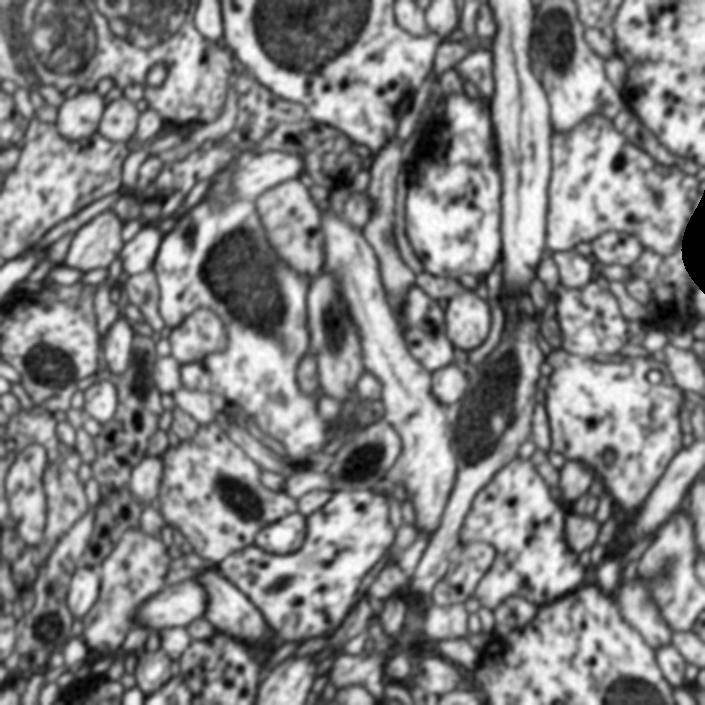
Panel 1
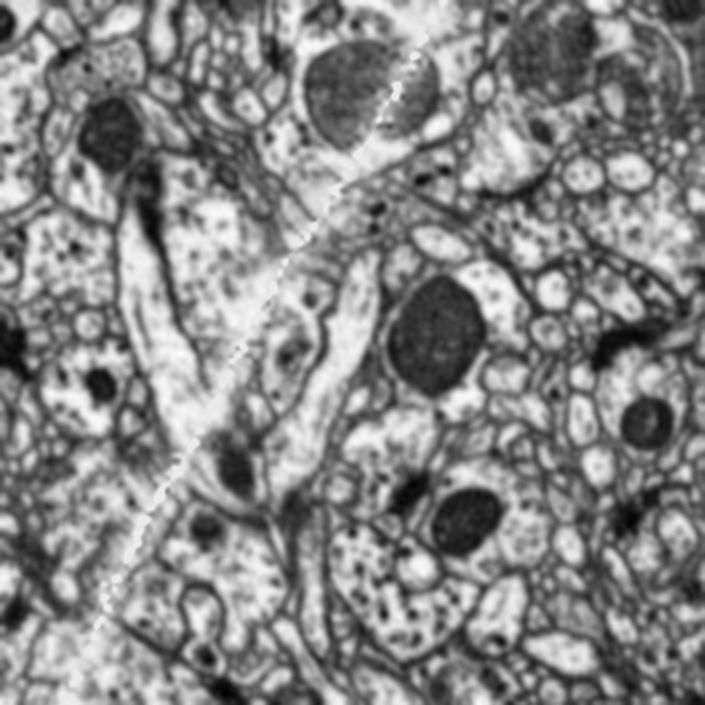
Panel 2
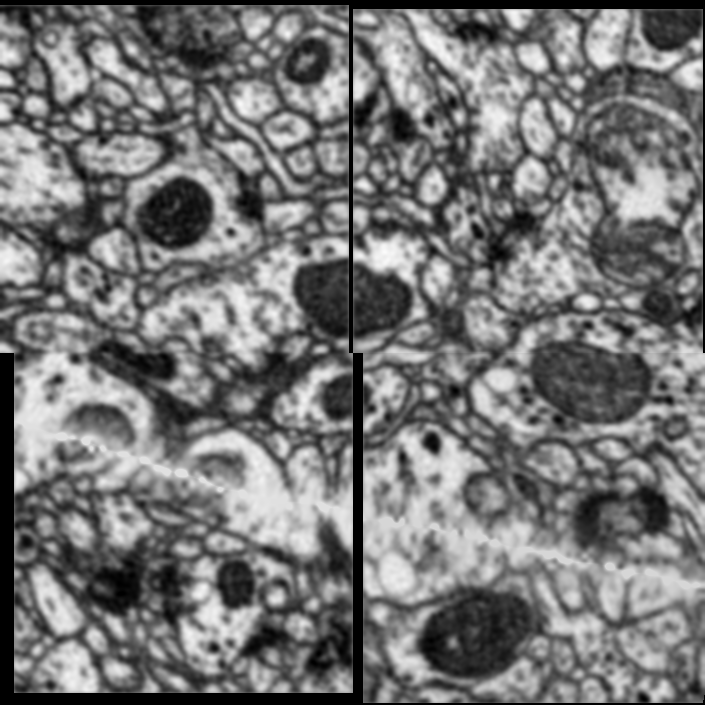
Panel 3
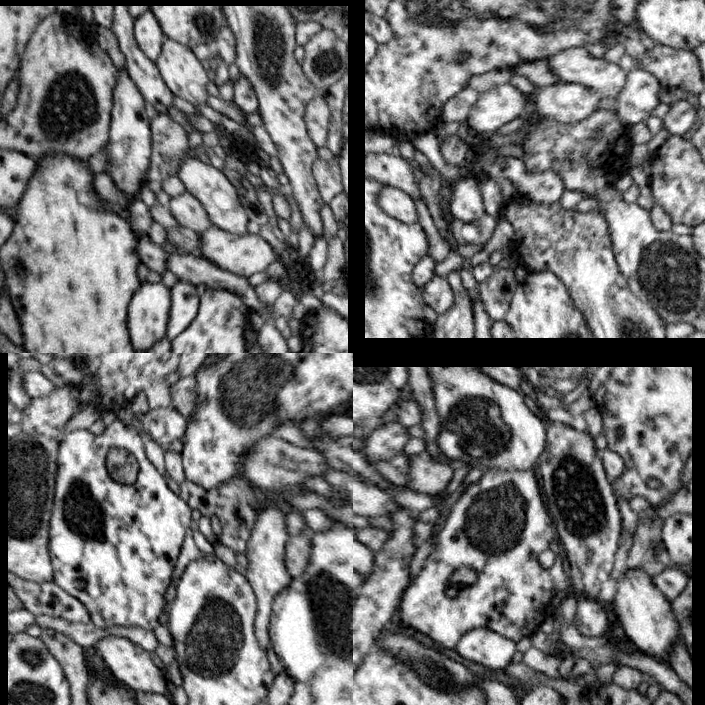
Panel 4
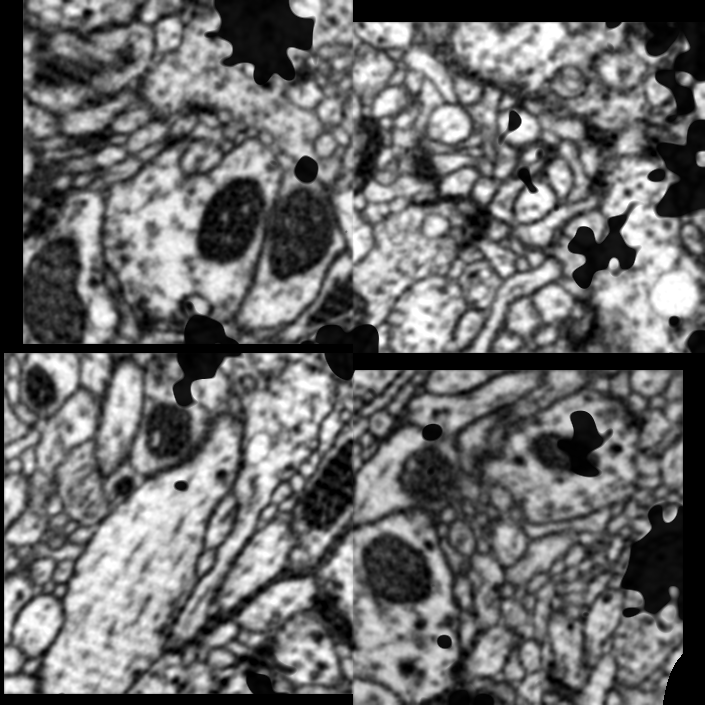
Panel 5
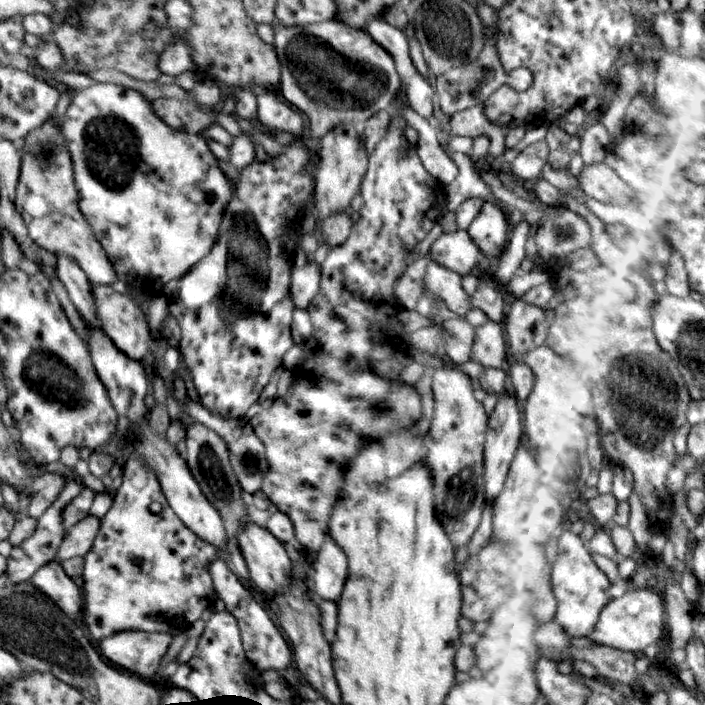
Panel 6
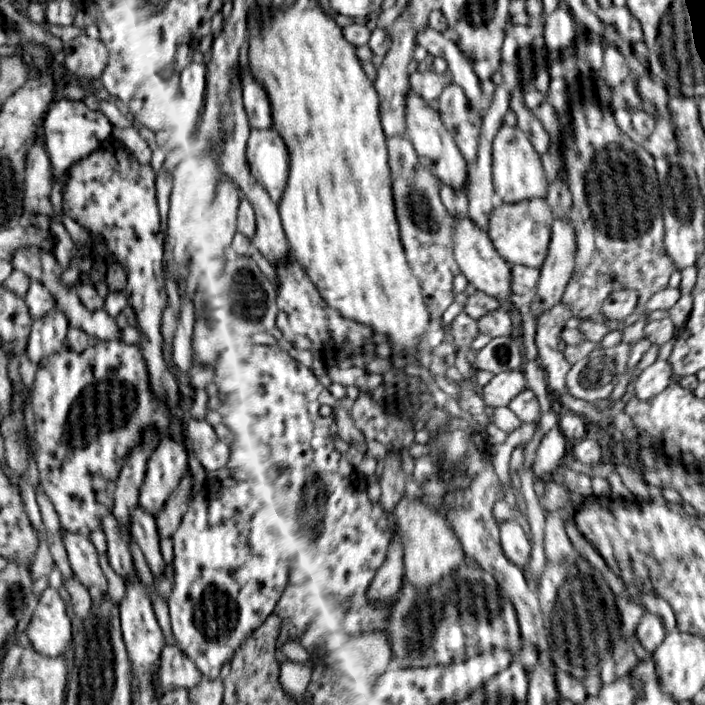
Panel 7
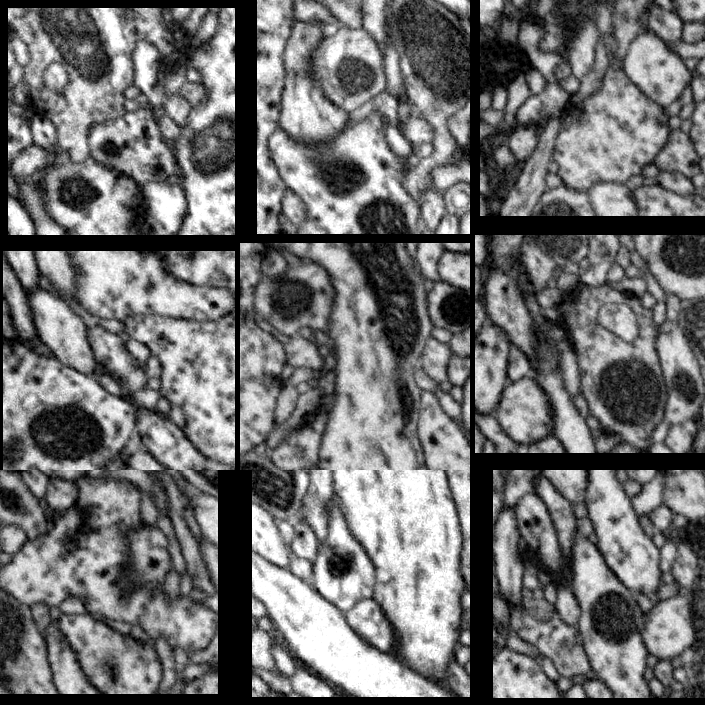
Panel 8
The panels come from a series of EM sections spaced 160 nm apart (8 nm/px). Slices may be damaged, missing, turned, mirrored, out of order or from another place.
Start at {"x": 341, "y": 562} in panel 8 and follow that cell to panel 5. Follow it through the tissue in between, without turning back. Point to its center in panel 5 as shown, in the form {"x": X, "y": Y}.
{"x": 223, "y": 518}

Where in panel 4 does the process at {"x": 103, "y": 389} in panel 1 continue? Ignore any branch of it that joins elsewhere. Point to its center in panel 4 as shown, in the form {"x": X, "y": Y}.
{"x": 180, "y": 70}

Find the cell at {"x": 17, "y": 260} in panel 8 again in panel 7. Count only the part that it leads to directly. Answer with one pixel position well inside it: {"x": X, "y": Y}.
{"x": 145, "y": 530}

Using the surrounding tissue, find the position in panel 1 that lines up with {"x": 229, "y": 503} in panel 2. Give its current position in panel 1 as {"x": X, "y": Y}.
{"x": 501, "y": 442}

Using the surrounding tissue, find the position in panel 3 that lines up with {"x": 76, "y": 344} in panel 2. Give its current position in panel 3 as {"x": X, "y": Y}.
{"x": 268, "y": 608}

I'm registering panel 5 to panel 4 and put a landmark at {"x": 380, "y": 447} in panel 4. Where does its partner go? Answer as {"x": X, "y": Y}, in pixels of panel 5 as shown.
{"x": 508, "y": 527}

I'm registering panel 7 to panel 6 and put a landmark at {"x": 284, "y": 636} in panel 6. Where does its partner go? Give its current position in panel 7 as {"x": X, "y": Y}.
{"x": 209, "y": 100}

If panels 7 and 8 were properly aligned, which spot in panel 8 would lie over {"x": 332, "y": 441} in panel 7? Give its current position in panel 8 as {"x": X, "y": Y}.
{"x": 259, "y": 317}

